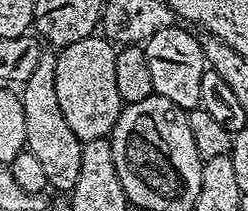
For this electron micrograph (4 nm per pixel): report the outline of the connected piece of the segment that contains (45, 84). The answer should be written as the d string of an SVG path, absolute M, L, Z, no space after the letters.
M43 52L40 63L36 63L36 71L32 71L32 76L28 80L21 82L20 96L24 107L26 149L32 155L36 155L36 160L42 164L44 176L48 179L48 186L51 190L63 189L63 191L69 191L76 187L76 179L80 175L80 155L84 142L76 139L72 127L68 127L68 122L64 120L64 114L60 112L60 103L56 96L56 63L54 58L53 52Z

